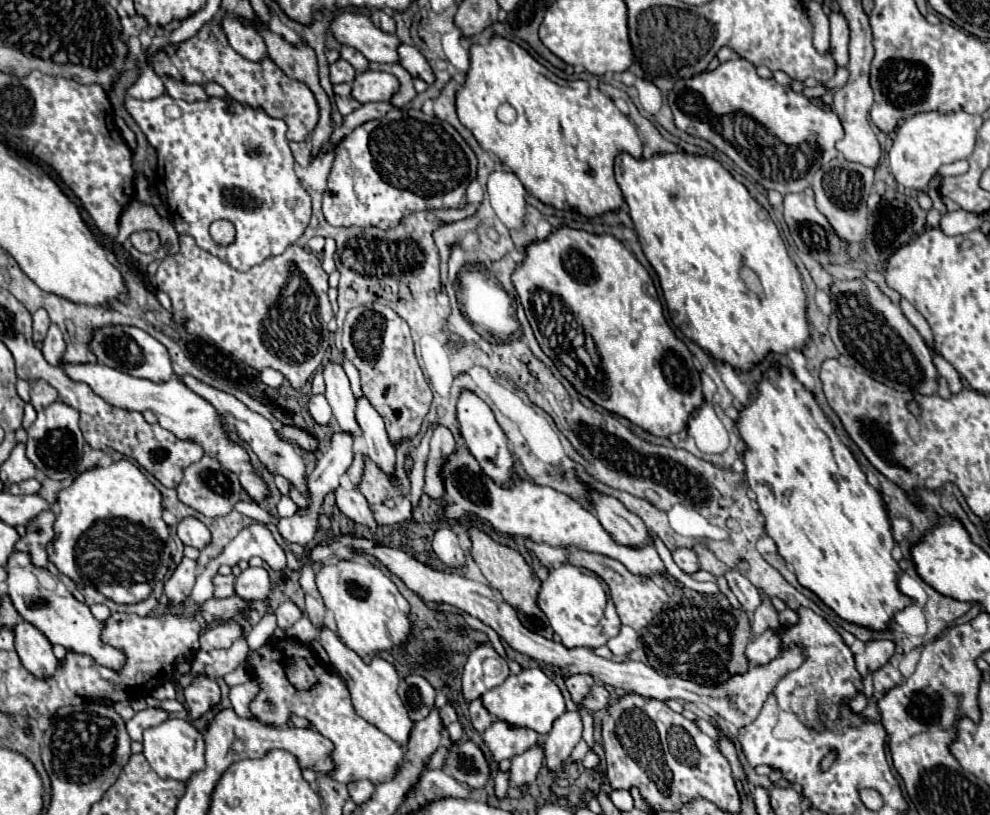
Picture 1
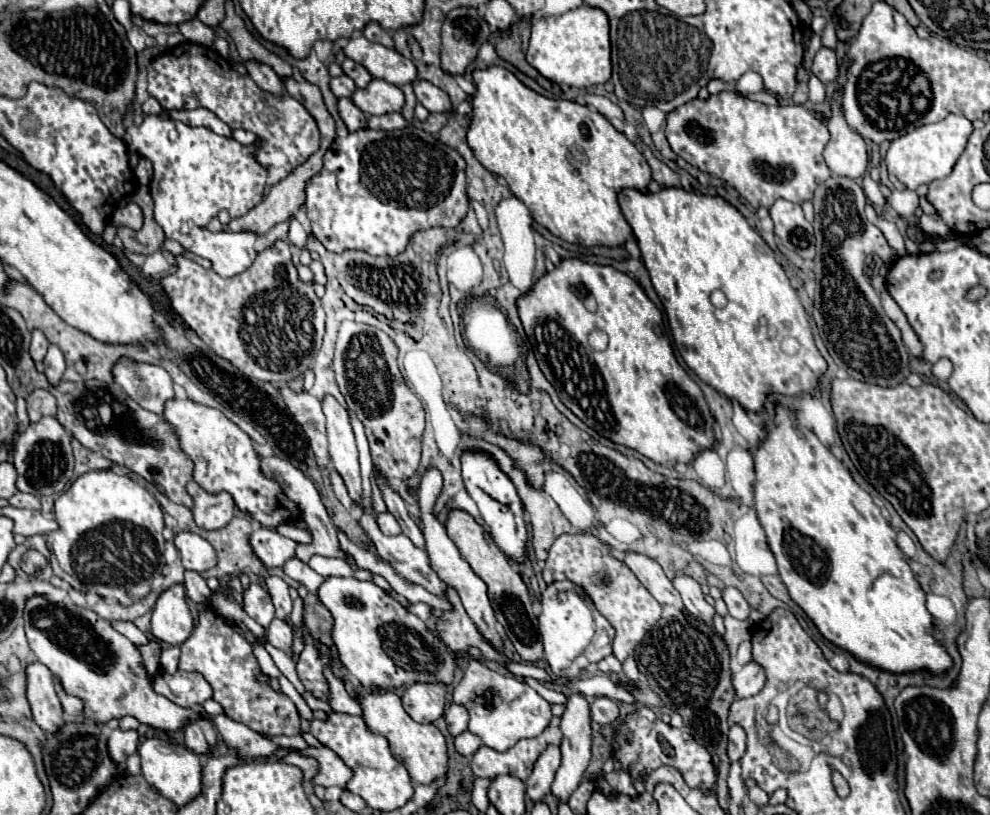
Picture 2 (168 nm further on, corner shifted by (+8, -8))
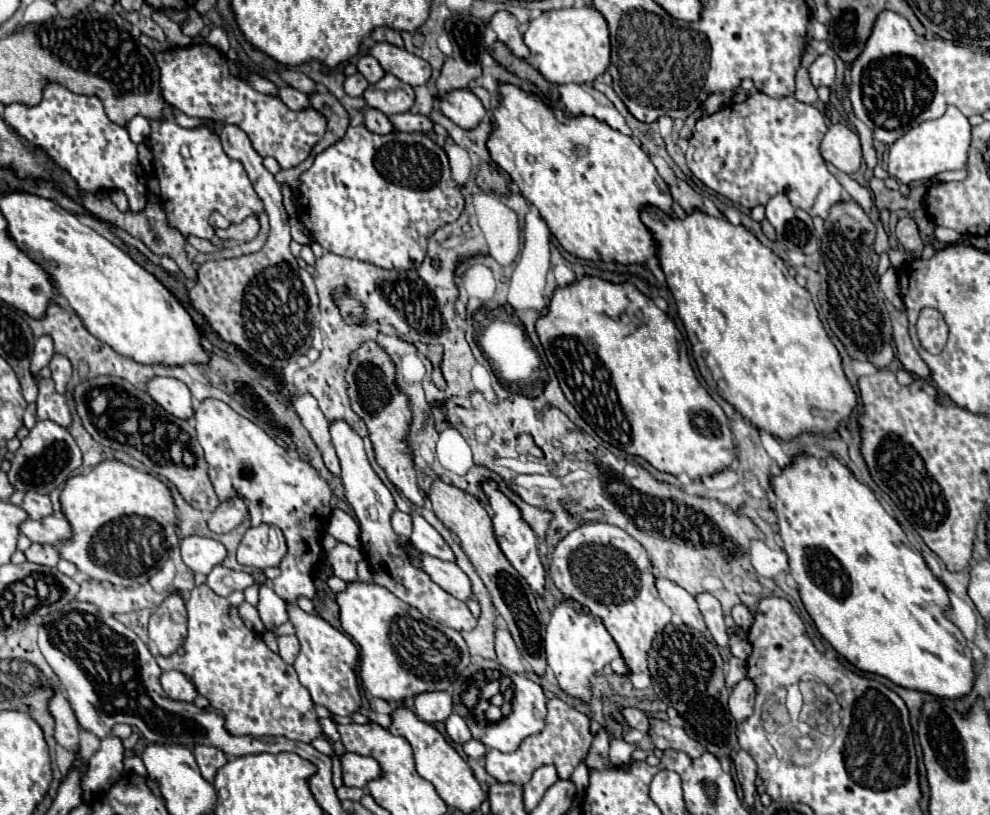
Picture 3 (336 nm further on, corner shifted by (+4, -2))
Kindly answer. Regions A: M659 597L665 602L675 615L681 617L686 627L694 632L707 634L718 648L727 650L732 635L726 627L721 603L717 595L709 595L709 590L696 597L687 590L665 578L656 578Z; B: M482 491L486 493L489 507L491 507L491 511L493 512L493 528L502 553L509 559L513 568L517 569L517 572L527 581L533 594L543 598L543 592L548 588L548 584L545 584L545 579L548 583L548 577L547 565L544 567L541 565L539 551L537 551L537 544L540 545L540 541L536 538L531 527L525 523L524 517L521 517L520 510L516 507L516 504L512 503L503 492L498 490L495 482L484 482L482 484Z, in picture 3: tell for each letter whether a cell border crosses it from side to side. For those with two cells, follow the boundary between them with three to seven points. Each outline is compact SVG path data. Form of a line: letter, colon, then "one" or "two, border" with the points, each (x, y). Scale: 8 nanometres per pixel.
A: two, border (696, 597), (696, 605), (704, 620), (707, 633)
B: one

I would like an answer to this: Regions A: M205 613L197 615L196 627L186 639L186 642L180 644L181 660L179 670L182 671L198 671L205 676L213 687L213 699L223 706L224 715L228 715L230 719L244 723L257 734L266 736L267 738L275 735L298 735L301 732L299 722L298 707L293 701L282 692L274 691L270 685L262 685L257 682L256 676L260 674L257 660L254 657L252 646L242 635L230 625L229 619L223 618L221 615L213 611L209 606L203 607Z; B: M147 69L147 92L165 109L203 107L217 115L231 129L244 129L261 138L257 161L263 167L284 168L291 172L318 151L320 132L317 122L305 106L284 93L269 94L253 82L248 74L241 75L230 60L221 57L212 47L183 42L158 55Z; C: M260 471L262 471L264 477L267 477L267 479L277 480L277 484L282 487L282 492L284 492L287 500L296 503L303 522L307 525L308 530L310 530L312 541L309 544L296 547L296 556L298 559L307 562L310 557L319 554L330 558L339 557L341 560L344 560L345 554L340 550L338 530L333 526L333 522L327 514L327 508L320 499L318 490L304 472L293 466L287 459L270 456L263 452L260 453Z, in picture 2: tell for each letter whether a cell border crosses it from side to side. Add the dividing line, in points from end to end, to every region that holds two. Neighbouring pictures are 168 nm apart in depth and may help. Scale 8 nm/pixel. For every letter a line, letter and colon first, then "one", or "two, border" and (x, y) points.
A: one
B: one
C: one

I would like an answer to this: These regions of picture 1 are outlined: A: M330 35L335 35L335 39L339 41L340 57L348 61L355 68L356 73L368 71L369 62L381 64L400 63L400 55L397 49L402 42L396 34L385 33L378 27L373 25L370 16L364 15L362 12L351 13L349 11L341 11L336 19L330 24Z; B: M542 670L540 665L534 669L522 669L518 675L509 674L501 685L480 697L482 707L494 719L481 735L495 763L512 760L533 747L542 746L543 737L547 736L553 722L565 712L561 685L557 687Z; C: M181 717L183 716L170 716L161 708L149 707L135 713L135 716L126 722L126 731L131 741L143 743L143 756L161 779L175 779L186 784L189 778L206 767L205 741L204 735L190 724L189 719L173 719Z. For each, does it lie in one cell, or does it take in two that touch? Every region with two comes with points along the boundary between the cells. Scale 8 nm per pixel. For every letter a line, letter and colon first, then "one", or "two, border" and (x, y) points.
A: two, border (339, 46), (352, 46), (370, 61)
B: two, border (494, 721), (504, 721), (514, 729), (522, 727), (532, 729), (543, 736)
C: two, border (170, 716), (147, 729), (141, 736), (142, 742)

